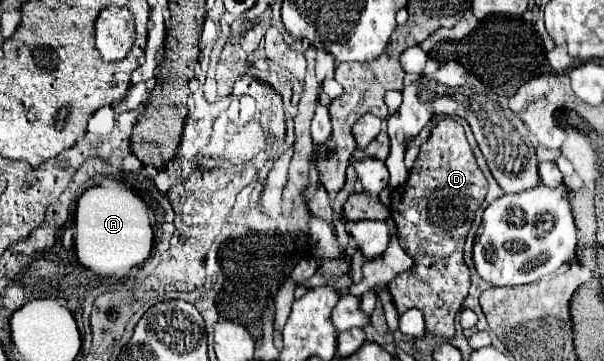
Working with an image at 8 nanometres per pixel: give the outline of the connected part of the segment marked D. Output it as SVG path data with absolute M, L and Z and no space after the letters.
M451 117L431 125L431 135L421 145L407 181L391 193L391 219L397 227L399 245L413 259L413 265L389 283L389 291L399 313L411 307L423 313L425 327L431 335L455 335L453 321L471 283L469 269L463 261L463 245L485 193L487 181L475 163L465 131Z

